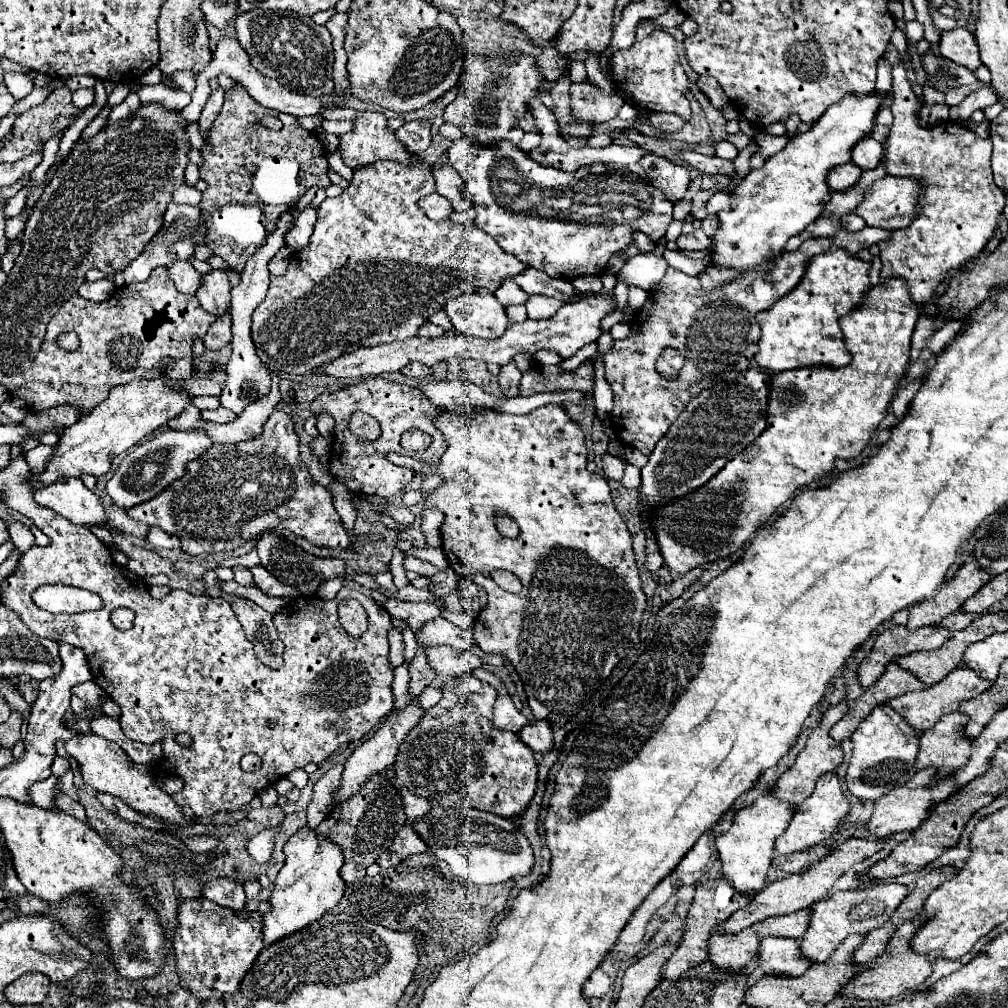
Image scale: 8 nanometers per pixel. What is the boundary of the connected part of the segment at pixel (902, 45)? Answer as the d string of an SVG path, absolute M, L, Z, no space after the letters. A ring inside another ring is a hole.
M894 30L892 38L890 38L890 44L892 44L894 48L898 48L900 58L908 58L908 52L906 52L906 36L904 36L902 30Z

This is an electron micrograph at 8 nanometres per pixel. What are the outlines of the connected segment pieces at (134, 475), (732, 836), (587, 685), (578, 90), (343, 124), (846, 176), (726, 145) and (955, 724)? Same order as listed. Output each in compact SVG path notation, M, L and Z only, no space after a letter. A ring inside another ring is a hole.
M166 430L140 446L136 446L128 456L124 456L122 464L110 478L110 486L106 486L112 502L120 508L132 508L140 502L146 502L154 498L158 492L162 492L166 486L170 486L174 480L178 480L186 464L194 458L198 458L206 448L212 446L212 440L204 436L204 432L180 432L180 430Z
M762 794L752 806L738 810L732 828L716 838L718 856L722 862L722 876L728 878L738 892L752 894L764 888L766 874L774 856L774 840L788 828L792 814L792 804L776 800L770 794Z
M556 404L540 406L524 416L512 416L512 414L490 410L490 408L460 408L460 406L440 408L440 412L436 414L436 428L440 428L440 432L444 434L444 438L448 442L448 448L438 466L425 469L425 466L420 465L418 460L410 458L410 456L400 456L400 454L388 454L386 458L398 466L412 469L416 474L442 476L442 484L438 486L438 490L434 490L432 496L428 496L424 500L428 508L436 508L444 514L444 522L440 526L442 548L446 552L450 568L458 576L466 576L472 582L476 582L478 586L482 586L490 598L486 610L480 612L480 624L484 626L484 630L476 630L474 638L484 652L504 654L512 662L512 666L520 674L524 692L528 696L528 706L532 708L536 720L548 720L548 722L562 726L580 712L582 704L588 702L590 696L600 688L600 684L610 676L612 668L626 656L628 648L638 642L638 628L640 628L640 620L642 620L642 612L644 612L644 592L642 592L642 584L640 584L640 576L638 576L638 568L636 568L632 536L628 534L624 520L618 516L618 512L612 504L612 494L610 494L606 480L602 476L586 470L586 446L584 446L582 428L560 406L556 406ZM496 510L504 510L508 516L514 516L516 524L520 526L520 534L516 538L506 538L496 530L496 522L494 522ZM494 570L508 570L512 574L516 574L522 582L522 590L518 594L510 594L510 592L502 590L500 586L496 586L496 582L492 580Z
M590 82L572 84L570 94L572 94L574 116L586 122L606 122L614 118L624 105L624 100L620 96L615 93L602 94Z
M322 120L322 130L330 132L334 136L342 136L352 130L352 122L348 122L348 120Z
M852 162L840 164L840 168L832 168L832 172L828 172L828 186L832 190L846 190L856 184L860 174L862 174L862 170L856 164L852 164Z
M724 140L724 142L716 142L716 156L718 158L724 158L724 160L734 160L736 156L738 156L738 148L732 144L732 142L728 142L728 140Z
M952 712L942 716L934 728L920 734L920 750L916 756L916 768L934 768L940 780L950 772L966 764L970 756L970 738L964 736L966 716Z

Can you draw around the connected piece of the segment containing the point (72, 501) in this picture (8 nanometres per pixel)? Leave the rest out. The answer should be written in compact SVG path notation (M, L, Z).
M56 480L48 488L34 492L34 500L40 506L52 508L72 524L106 526L106 514L98 496L84 486L82 480Z

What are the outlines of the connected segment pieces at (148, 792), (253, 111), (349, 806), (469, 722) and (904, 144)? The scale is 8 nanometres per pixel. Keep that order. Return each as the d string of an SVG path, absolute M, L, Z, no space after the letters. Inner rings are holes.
M80 732L72 740L66 740L66 752L72 758L76 758L76 762L80 764L80 772L82 772L84 782L88 786L92 786L94 790L122 798L130 808L134 808L138 812L152 812L152 814L158 814L166 822L176 822L180 826L190 826L190 822L182 816L180 806L176 806L174 800L164 790L158 788L150 766L134 764L120 750L120 746L112 744L110 740L106 740L106 738L102 738L94 732Z
M240 84L232 92L226 92L224 106L204 136L200 154L200 178L208 184L200 202L200 218L208 228L204 242L236 272L244 272L246 260L276 228L280 214L294 206L310 187L330 186L326 150L318 136L304 130L294 116L270 112L262 104L256 104ZM268 114L282 120L282 130L270 130L260 124L260 118ZM216 214L218 222L222 218L222 224L214 224Z
M382 772L370 776L370 780L364 782L364 788L360 788L356 796L336 806L330 816L316 828L316 832L332 838L342 846L344 866L340 874L346 884L355 884L366 876L366 869L378 860L380 852L384 852L392 844L396 832L400 832L400 826L406 826L402 796L398 788L390 782L386 772Z
M462 674L448 680L442 686L442 700L426 710L424 718L408 732L406 740L398 748L396 756L396 780L412 794L428 798L430 802L444 808L480 808L494 816L514 818L522 816L530 806L536 790L536 758L534 752L512 736L512 732L496 732L492 728L492 708L496 702L496 690L478 680L472 674Z
M902 60L900 64L894 64L892 74L894 124L888 136L886 172L918 180L920 198L918 214L912 224L904 230L892 230L892 240L880 242L880 280L902 276L910 286L912 300L918 306L924 306L950 270L964 268L968 260L976 258L984 250L996 230L1006 196L992 178L992 142L950 120L920 128L916 124L916 114L921 107L908 82L906 64Z

